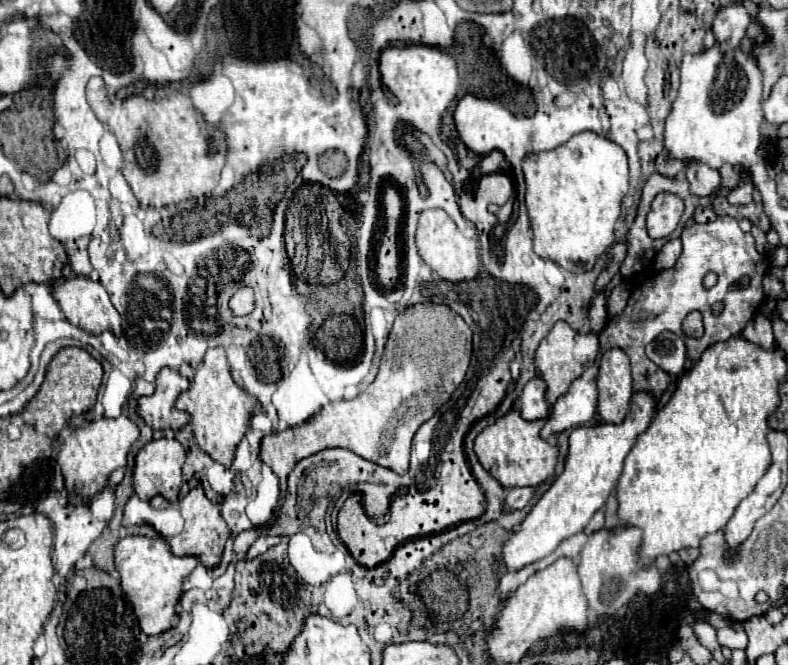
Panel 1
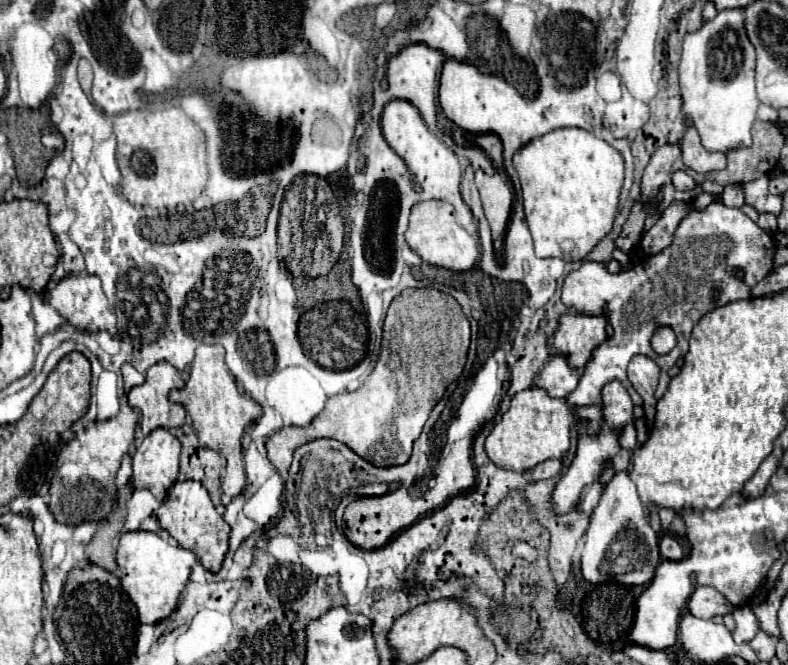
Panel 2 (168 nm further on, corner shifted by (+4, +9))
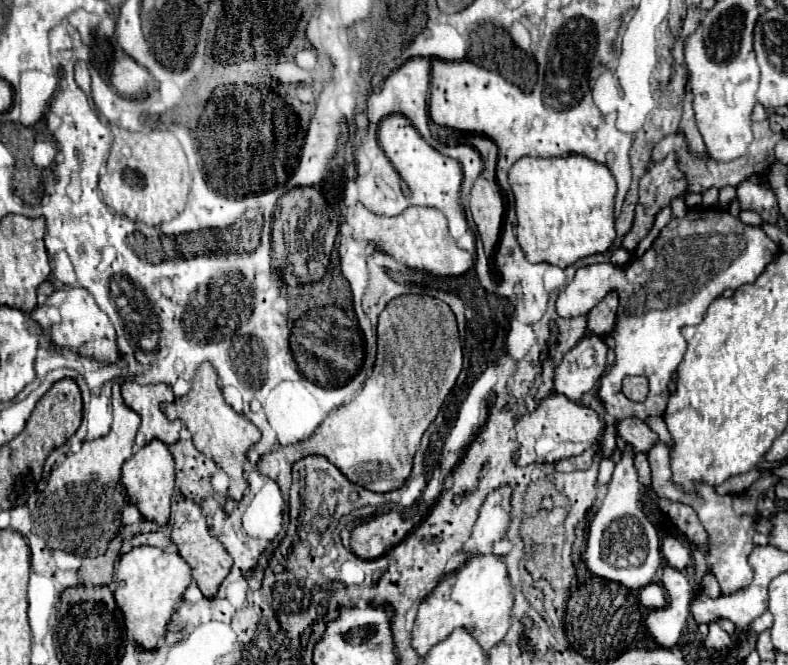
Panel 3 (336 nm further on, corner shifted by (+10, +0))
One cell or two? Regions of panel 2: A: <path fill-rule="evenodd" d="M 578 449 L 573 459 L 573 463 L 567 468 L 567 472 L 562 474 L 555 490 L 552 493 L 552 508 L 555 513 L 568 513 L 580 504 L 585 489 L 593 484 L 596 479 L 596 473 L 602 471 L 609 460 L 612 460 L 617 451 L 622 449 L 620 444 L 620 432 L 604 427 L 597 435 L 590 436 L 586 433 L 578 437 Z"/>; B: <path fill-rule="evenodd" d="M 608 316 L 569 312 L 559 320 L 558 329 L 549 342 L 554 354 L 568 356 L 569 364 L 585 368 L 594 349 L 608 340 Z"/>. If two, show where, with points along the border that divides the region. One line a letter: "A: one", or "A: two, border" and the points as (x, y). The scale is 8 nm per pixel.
A: one
B: one

